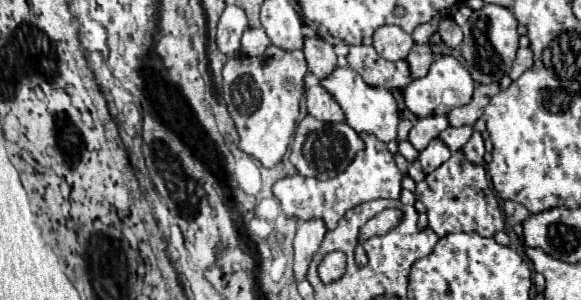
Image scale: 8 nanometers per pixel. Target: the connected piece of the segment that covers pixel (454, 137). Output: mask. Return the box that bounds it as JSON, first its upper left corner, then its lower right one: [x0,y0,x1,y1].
[440,125,474,151]

